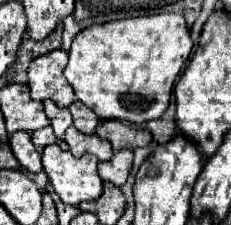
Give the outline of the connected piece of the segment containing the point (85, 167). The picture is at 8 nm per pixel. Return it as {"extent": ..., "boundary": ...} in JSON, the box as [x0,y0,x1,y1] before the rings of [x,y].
{"extent":[42,145,102,205],"boundary":[[[48,145],[42,151],[42,167],[56,195],[68,205],[100,197],[102,179],[98,177],[96,165],[98,159],[94,155],[76,159],[70,151],[62,151],[58,145]]]}

